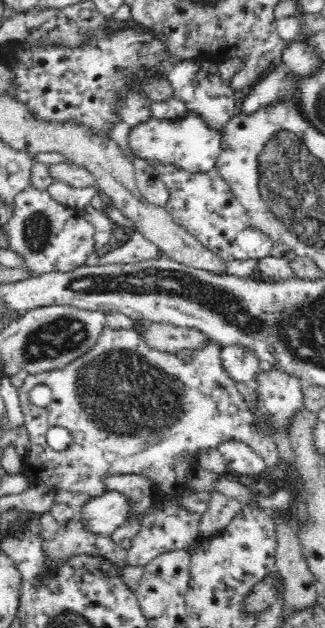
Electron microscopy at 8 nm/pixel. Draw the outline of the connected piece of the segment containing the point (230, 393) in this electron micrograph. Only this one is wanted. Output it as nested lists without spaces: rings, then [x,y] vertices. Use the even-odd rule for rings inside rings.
[[[106,326],[101,331],[99,342],[97,342],[89,352],[76,358],[73,362],[67,363],[67,366],[64,366],[61,370],[50,370],[37,373],[36,375],[27,375],[24,378],[23,385],[18,388],[20,409],[23,411],[25,419],[24,427],[28,431],[30,439],[29,449],[26,450],[29,454],[27,453],[25,460],[23,460],[25,466],[37,476],[37,480],[41,480],[41,482],[45,483],[45,485],[49,485],[49,487],[53,487],[56,490],[69,490],[69,492],[85,492],[85,494],[89,494],[89,496],[92,497],[101,496],[106,491],[106,487],[103,486],[103,478],[105,478],[107,474],[140,474],[146,476],[147,479],[153,482],[155,501],[160,502],[169,502],[169,500],[177,498],[181,492],[187,491],[186,488],[184,488],[184,483],[186,482],[185,478],[194,470],[196,466],[195,460],[199,450],[216,447],[218,444],[221,444],[221,442],[227,440],[244,442],[249,445],[251,449],[259,454],[266,466],[271,468],[273,465],[277,464],[279,460],[277,446],[275,446],[274,441],[261,427],[257,427],[257,423],[255,423],[255,419],[253,419],[253,413],[249,412],[243,394],[235,389],[235,381],[227,374],[225,367],[222,365],[220,355],[221,348],[222,346],[219,345],[219,343],[209,339],[208,342],[200,348],[184,349],[175,353],[161,353],[148,348],[140,336],[138,336],[135,329],[112,330]],[[37,385],[45,385],[51,389],[51,401],[45,407],[36,406],[28,396],[31,389]],[[54,426],[66,428],[71,435],[72,441],[64,451],[53,451],[45,443],[45,434]]]

